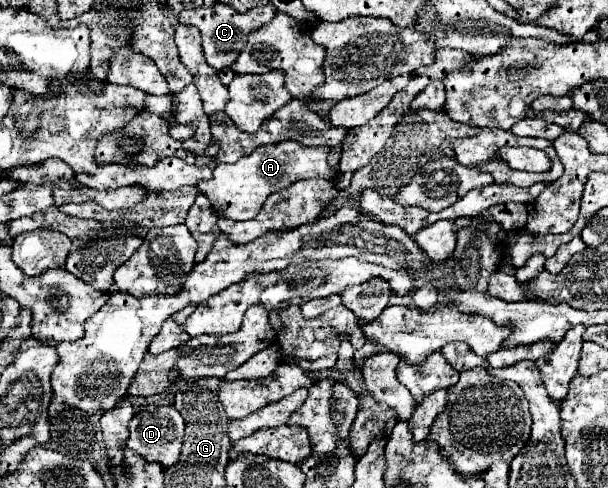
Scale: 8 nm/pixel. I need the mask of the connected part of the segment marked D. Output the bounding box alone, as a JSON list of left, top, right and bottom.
[126,406,184,468]

